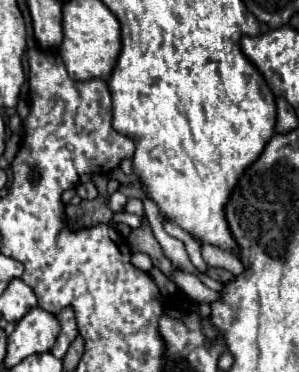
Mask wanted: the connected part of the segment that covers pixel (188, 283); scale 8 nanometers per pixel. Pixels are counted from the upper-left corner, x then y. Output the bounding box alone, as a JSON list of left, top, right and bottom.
[170,272,218,304]

